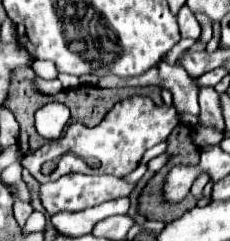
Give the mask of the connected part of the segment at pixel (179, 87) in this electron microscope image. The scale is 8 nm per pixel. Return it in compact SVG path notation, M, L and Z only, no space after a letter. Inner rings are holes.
M165 61L152 67L140 76L131 78L118 78L108 75L99 79L100 88L116 88L116 86L166 86L173 95L173 106L178 114L198 114L198 93L200 88L188 78L188 72L182 66L170 66ZM178 108L178 109L177 109Z

